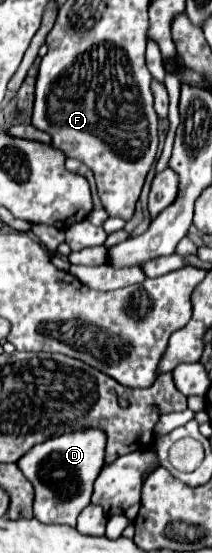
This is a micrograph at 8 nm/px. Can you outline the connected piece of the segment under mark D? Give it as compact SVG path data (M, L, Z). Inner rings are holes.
M83 429L51 437L45 443L29 449L19 461L19 469L31 481L35 489L33 515L45 524L60 524L76 527L79 513L89 505L93 483L105 463L105 431L103 429Z

